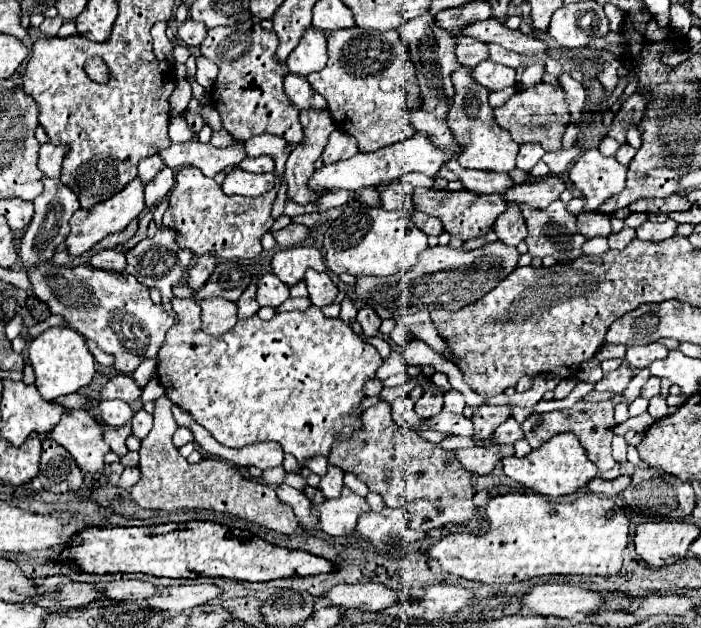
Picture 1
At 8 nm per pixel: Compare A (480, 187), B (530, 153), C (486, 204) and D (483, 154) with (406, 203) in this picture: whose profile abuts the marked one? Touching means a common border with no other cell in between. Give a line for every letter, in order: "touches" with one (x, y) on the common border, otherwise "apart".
A: apart
B: apart
C: touches (412, 200)
D: apart

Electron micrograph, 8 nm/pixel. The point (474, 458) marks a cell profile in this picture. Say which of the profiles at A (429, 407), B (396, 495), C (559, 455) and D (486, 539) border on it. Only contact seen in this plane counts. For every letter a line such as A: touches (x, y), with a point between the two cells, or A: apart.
A: apart
B: touches (461, 463)
C: touches (505, 457)
D: apart

